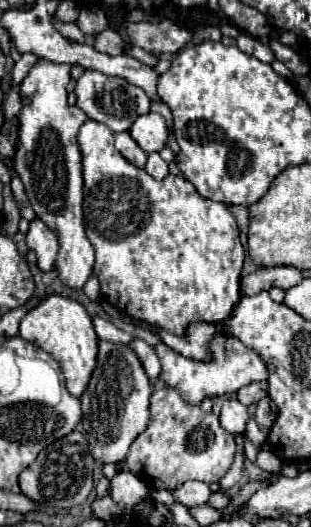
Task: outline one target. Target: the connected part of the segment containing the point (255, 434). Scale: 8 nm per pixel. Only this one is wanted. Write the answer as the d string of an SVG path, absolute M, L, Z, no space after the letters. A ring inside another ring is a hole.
M252 404L248 407L249 420L248 428L246 428L246 438L260 450L260 446L266 442L266 434L258 428L258 424L255 421L255 411L257 404Z

